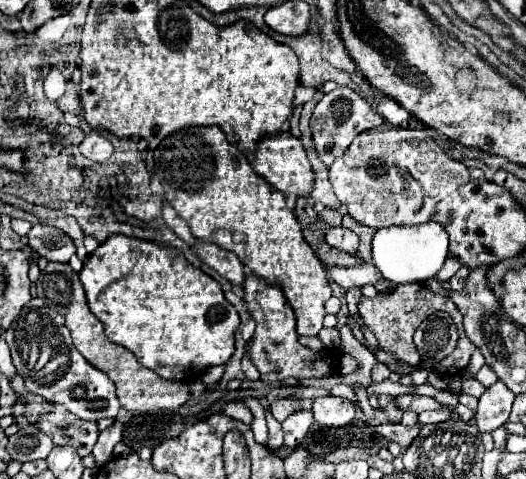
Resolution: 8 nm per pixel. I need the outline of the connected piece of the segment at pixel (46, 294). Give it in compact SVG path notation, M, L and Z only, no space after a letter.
M47 263L47 267L41 271L37 279L37 297L43 299L53 311L61 313L65 317L65 323L71 331L73 345L77 351L97 369L101 369L111 381L117 385L117 397L121 401L121 407L133 413L153 413L157 409L179 409L187 397L189 397L189 385L185 381L165 381L159 375L155 375L151 369L143 367L133 353L121 345L113 345L105 333L103 323L89 311L85 289L79 281L79 275L73 271L67 263Z

